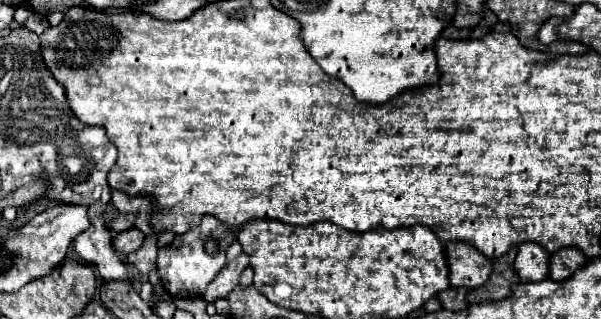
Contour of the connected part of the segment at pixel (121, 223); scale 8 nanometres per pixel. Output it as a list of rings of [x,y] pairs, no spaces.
[[[117,215],[107,227],[109,227],[109,231],[113,231],[113,233],[121,233],[121,231],[131,229],[133,225],[135,225],[135,215]]]

